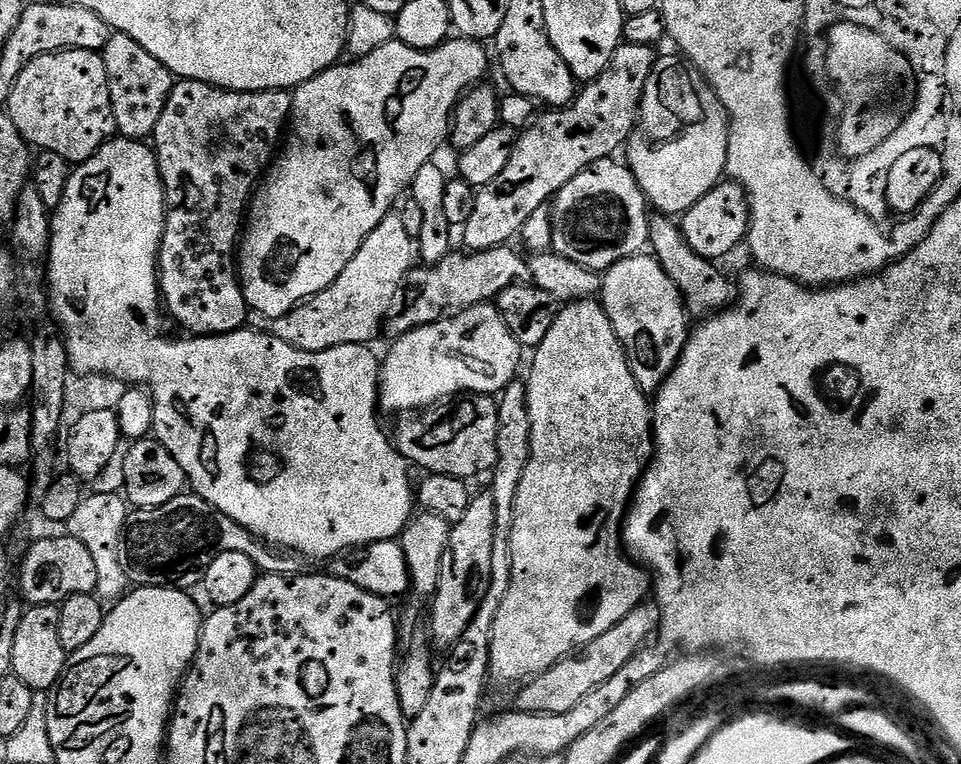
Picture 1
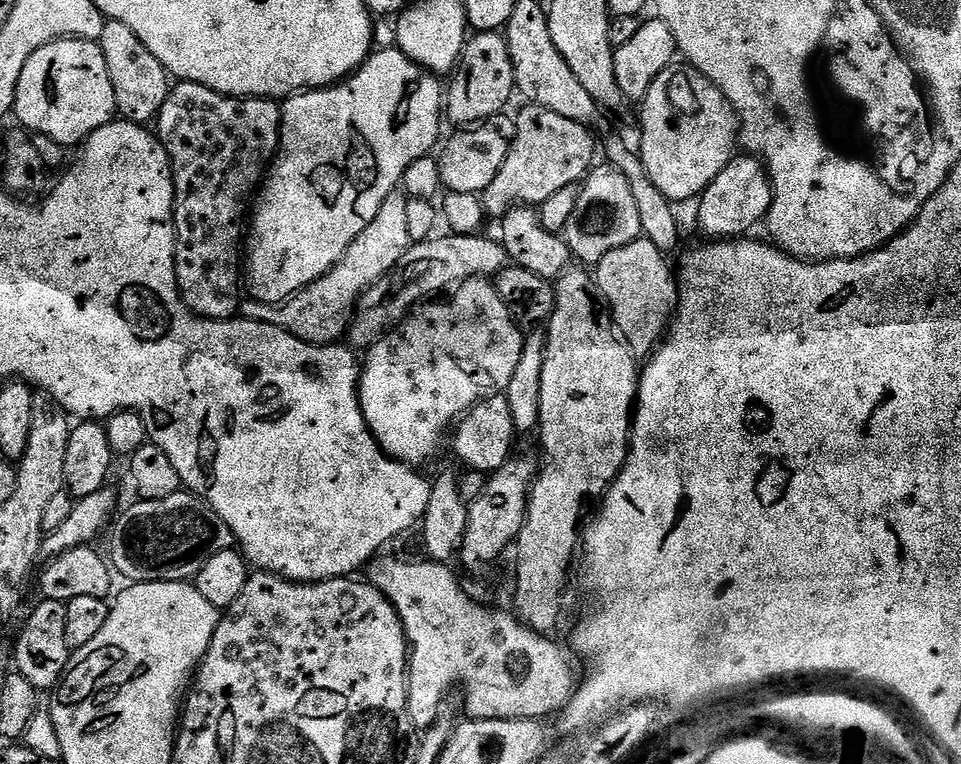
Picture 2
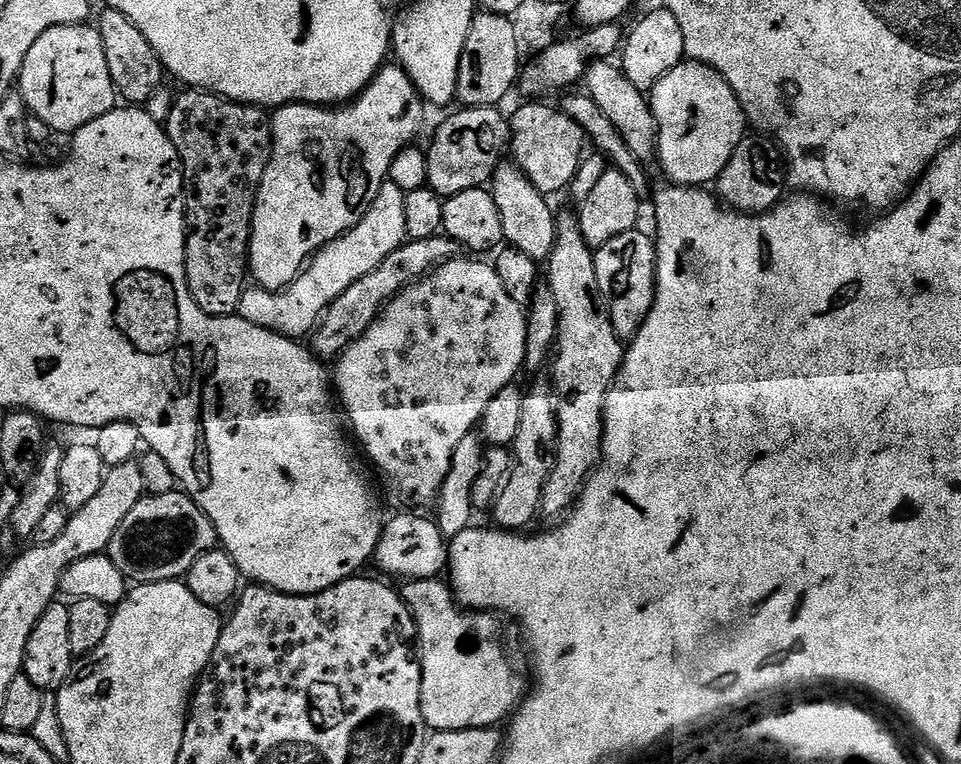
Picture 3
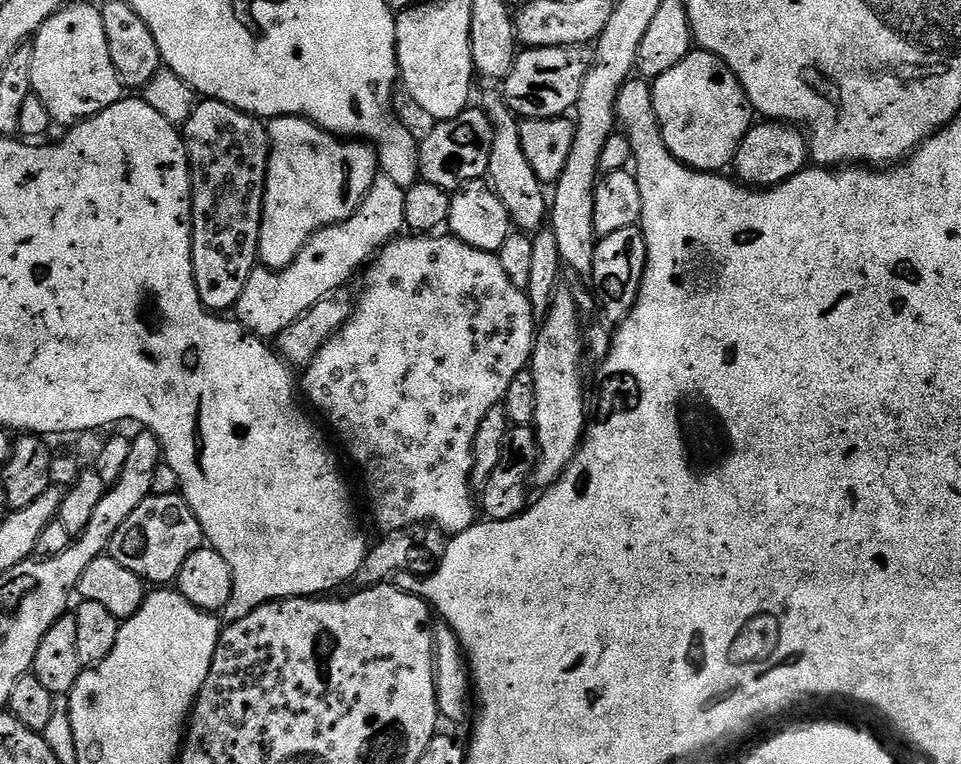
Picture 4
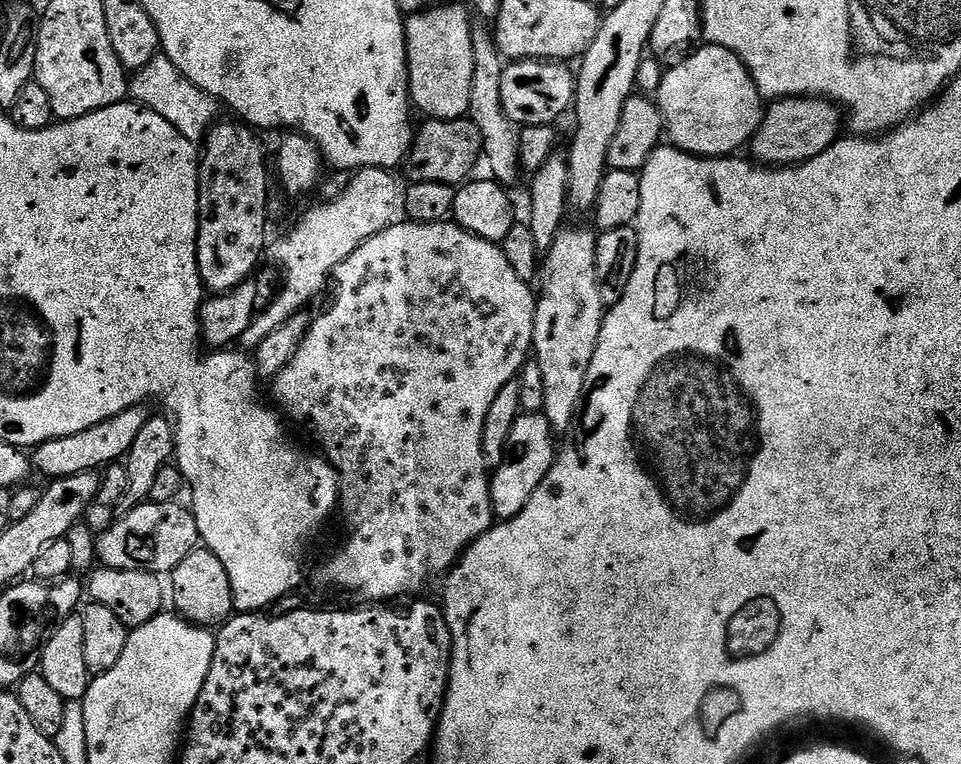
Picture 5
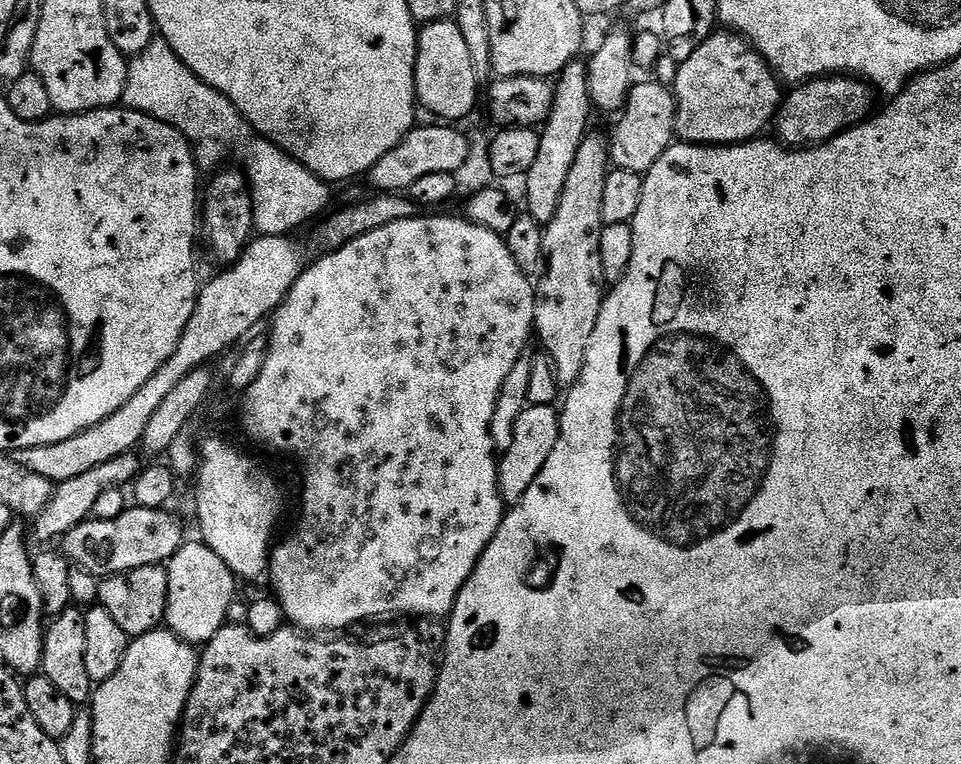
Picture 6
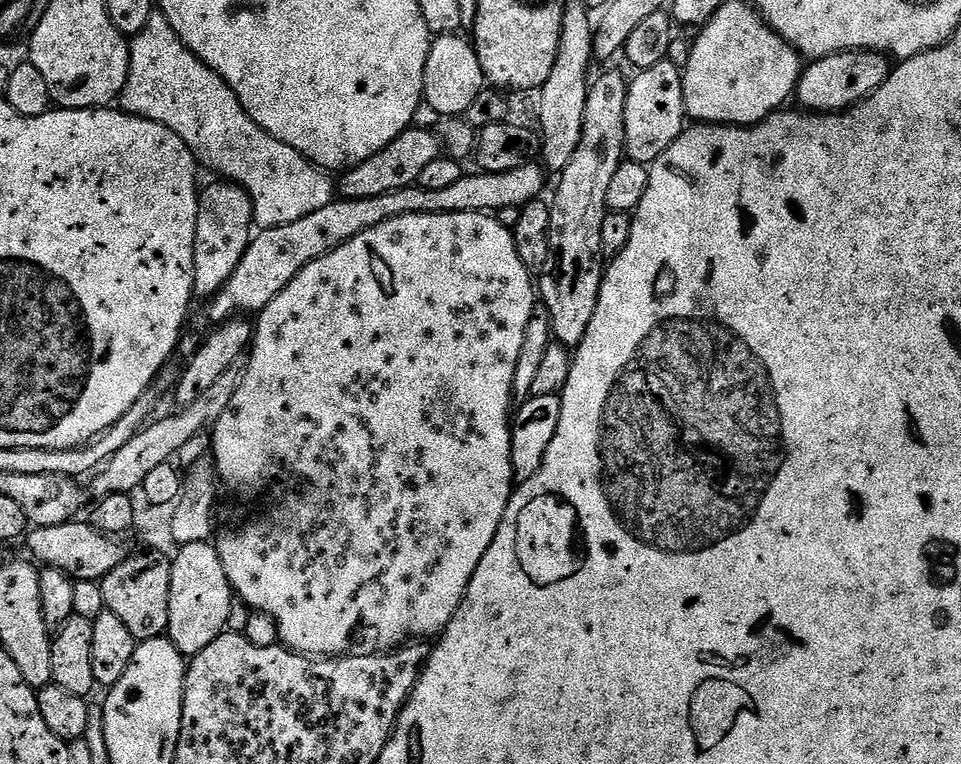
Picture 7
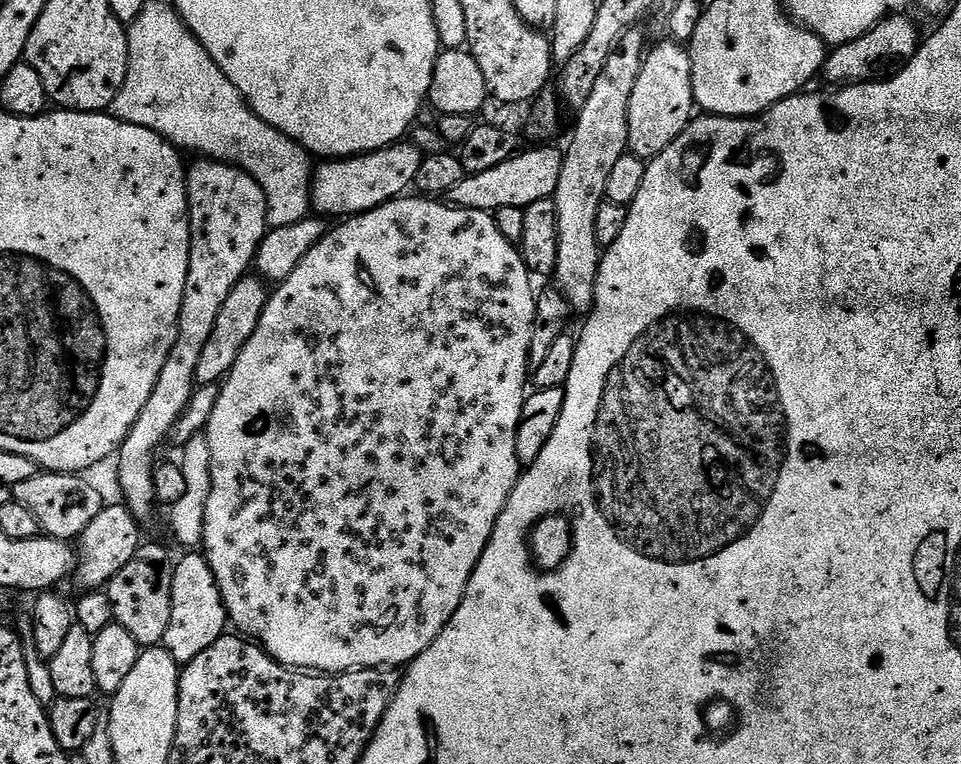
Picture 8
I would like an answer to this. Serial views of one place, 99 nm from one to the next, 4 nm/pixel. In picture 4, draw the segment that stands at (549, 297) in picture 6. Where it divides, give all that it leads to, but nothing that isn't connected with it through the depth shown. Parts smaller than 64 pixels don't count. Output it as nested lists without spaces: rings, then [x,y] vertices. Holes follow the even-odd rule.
[[[568,292],[553,294],[549,312],[545,314],[536,333],[530,371],[534,378],[534,418],[536,433],[536,466],[531,483],[537,489],[549,488],[570,466],[584,439],[584,376],[580,367],[586,361],[586,328],[580,325],[580,308]]]

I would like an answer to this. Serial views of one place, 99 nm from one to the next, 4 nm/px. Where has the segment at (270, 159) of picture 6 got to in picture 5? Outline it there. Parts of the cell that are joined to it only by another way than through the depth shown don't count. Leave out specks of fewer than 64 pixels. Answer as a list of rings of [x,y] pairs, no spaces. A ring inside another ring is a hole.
[[[157,54],[131,77],[130,96],[135,103],[154,110],[154,114],[162,114],[162,118],[166,118],[166,122],[170,122],[174,130],[193,142],[203,141],[210,125],[217,119],[218,102],[215,98],[194,86],[194,82],[182,75],[178,66],[174,66],[174,62],[170,62],[170,58],[163,54]]]

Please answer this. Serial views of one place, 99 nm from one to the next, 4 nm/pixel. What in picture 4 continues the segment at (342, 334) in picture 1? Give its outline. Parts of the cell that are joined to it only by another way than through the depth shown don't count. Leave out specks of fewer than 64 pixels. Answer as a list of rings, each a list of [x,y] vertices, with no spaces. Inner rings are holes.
[[[377,175],[356,213],[342,222],[315,232],[302,246],[298,258],[290,262],[290,266],[279,270],[257,266],[253,270],[250,278],[246,278],[242,298],[238,298],[236,303],[235,319],[254,336],[275,338],[282,334],[282,330],[286,330],[286,326],[294,326],[294,322],[302,318],[306,310],[339,293],[343,289],[340,287],[356,271],[359,273],[381,248],[405,231],[405,191],[405,188],[397,186],[388,176]]]

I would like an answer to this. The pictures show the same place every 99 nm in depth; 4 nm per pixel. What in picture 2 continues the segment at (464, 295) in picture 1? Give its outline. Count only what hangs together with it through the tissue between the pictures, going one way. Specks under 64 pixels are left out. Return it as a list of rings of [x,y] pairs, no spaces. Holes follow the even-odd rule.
[[[443,234],[444,236],[437,235],[435,238],[431,240],[417,240],[413,244],[408,247],[406,250],[406,254],[402,254],[402,258],[399,262],[393,266],[389,272],[383,276],[378,282],[374,282],[374,286],[370,286],[365,290],[363,295],[360,296],[360,299],[356,302],[356,313],[352,316],[352,323],[348,325],[348,331],[346,333],[346,340],[349,345],[353,349],[356,350],[367,350],[372,347],[373,344],[376,344],[380,341],[381,338],[387,332],[391,332],[393,328],[397,328],[402,321],[408,319],[410,313],[419,305],[421,302],[427,301],[429,298],[435,297],[437,294],[435,292],[440,292],[443,288],[451,289],[453,286],[459,286],[464,283],[466,280],[478,280],[481,278],[495,278],[497,274],[502,271],[503,268],[509,267],[510,261],[508,259],[508,255],[506,254],[506,250],[503,246],[500,245],[499,239],[493,238],[492,240],[488,236],[484,236],[485,234],[477,234],[474,236],[457,236],[455,234]]]

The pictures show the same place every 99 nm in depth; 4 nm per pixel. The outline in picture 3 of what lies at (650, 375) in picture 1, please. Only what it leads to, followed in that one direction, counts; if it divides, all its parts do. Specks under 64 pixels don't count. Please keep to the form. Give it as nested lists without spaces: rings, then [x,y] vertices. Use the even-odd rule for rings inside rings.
[[[640,231],[618,234],[594,252],[600,294],[616,335],[624,342],[636,335],[656,297],[656,246],[649,233]]]

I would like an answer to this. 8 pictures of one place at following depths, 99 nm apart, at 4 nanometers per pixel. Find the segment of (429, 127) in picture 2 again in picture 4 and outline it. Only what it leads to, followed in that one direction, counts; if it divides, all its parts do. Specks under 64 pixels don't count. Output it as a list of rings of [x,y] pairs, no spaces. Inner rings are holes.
[[[273,116],[267,121],[272,149],[264,187],[259,263],[279,270],[290,266],[315,232],[350,218],[362,206],[378,175],[376,149],[367,142],[341,139],[304,116]]]

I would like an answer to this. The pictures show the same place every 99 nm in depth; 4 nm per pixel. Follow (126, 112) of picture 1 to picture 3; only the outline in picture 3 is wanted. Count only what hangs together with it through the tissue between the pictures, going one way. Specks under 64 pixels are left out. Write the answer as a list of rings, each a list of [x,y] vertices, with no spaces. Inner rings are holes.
[[[113,8],[101,11],[98,27],[102,38],[102,50],[106,50],[106,66],[110,66],[110,78],[114,82],[119,99],[132,106],[147,105],[148,99],[155,92],[161,91],[163,80],[166,80],[164,63],[158,58],[154,46],[146,42],[146,34]]]

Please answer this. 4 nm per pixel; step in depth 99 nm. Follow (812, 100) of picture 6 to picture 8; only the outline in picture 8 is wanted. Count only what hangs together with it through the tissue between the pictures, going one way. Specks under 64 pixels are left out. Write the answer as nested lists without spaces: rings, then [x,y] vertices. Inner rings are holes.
[[[908,14],[885,16],[869,32],[862,34],[862,38],[835,45],[827,53],[822,69],[823,79],[828,79],[829,85],[832,86],[866,84],[870,80],[879,80],[903,68],[908,61],[916,57],[922,43],[922,35],[920,36],[915,22],[910,17]]]

